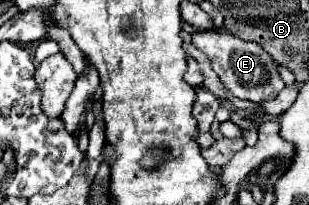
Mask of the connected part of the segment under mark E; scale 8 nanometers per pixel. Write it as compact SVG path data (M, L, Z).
M226 32L192 34L192 42L196 48L206 52L206 56L210 58L212 70L218 74L222 84L240 100L250 100L250 102L270 100L270 98L276 98L276 94L284 88L284 82L280 78L274 58L266 50L262 50L262 46L258 46L256 42L246 42Z

